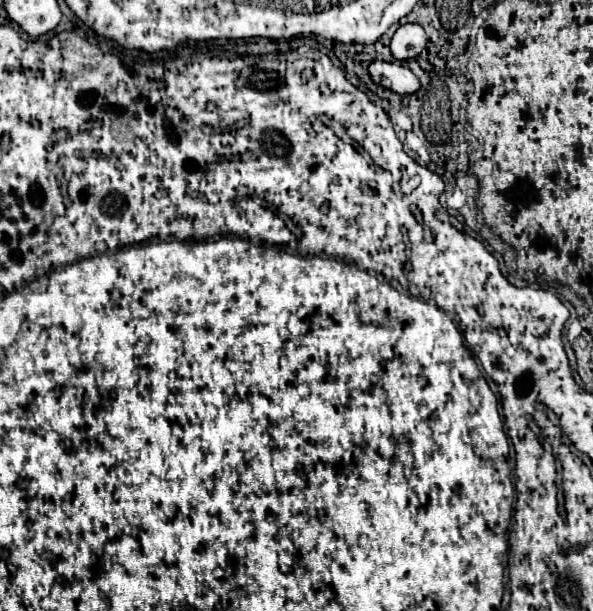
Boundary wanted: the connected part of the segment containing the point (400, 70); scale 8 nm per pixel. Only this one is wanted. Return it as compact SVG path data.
M375 60L369 66L369 76L377 86L383 86L399 96L409 96L419 90L419 78L403 64Z

